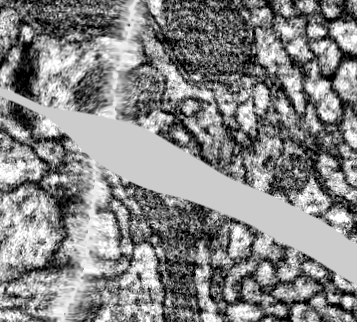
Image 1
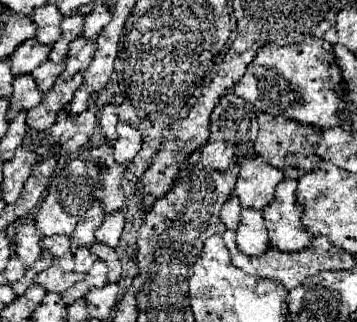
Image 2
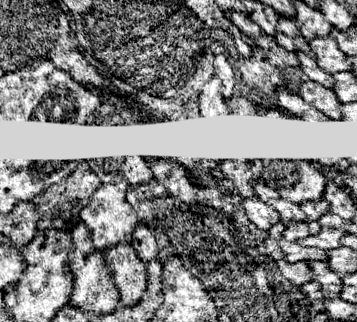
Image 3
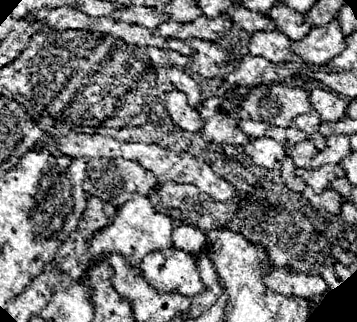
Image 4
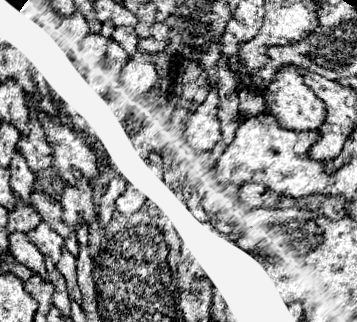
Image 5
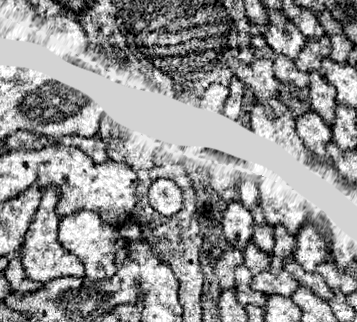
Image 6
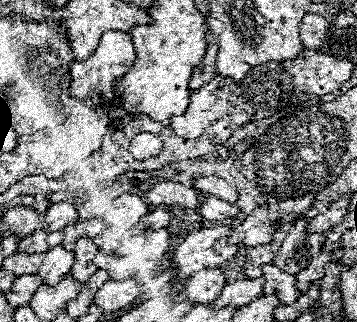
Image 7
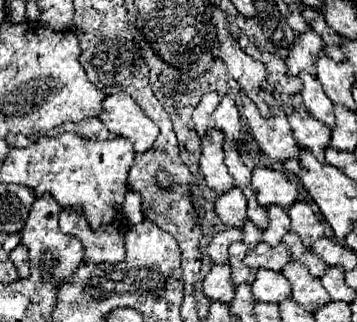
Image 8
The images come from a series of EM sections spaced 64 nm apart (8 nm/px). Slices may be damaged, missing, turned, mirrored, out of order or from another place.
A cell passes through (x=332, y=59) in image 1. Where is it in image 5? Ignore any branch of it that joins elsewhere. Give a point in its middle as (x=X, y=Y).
(x=51, y=243)

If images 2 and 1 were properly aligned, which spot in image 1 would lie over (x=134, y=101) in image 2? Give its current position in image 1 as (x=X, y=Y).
(x=234, y=74)

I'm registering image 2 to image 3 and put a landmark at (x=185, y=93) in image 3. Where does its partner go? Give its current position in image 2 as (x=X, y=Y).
(x=155, y=118)

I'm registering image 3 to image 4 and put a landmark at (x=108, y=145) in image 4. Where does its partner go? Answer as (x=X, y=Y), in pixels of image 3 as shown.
(x=126, y=100)

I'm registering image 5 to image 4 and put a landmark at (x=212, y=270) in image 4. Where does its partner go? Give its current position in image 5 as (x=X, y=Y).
(x=270, y=72)

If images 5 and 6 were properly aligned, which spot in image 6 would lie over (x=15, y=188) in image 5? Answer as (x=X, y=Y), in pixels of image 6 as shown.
(x=331, y=92)

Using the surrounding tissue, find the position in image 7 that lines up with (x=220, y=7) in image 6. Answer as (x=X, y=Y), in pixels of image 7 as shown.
(x=315, y=192)

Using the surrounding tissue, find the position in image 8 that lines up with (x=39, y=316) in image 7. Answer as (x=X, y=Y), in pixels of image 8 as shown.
(x=329, y=307)

